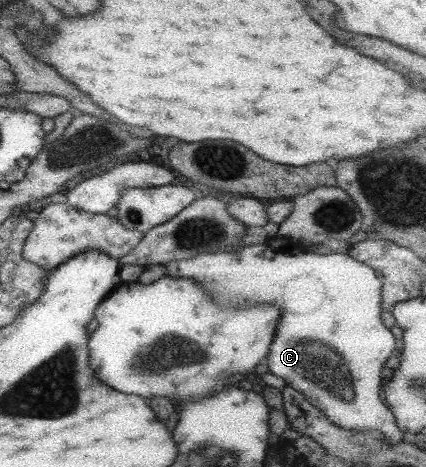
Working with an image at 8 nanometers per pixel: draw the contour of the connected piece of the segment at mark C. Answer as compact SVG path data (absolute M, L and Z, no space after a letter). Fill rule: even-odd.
M270 242L252 244L252 246L241 246L240 248L235 249L234 246L230 246L228 250L218 250L218 252L202 252L198 256L192 256L188 260L170 260L166 264L160 264L165 267L168 272L164 276L188 276L188 278L194 278L198 284L202 284L208 292L214 294L214 300L218 300L220 304L226 304L226 306L252 306L252 304L274 304L278 306L280 310L280 320L278 320L278 326L274 328L274 338L270 342L268 347L268 354L266 354L266 360L268 364L268 372L281 378L286 386L296 390L305 400L314 406L316 410L319 410L334 424L334 427L338 429L349 431L350 433L362 433L365 431L373 431L378 435L381 435L382 442L386 446L394 446L403 442L405 439L408 439L406 434L402 430L399 430L399 427L395 423L395 418L390 412L390 409L378 398L378 392L380 386L380 370L384 366L384 362L392 356L392 350L394 348L394 336L390 333L390 330L382 324L380 318L381 310L381 286L382 282L379 278L379 275L372 270L369 266L350 258L347 253L344 254L320 254L313 252L289 254L281 250L280 245L273 246Z

